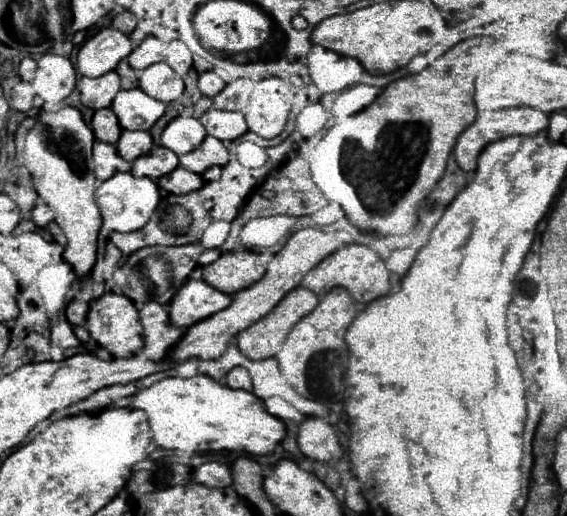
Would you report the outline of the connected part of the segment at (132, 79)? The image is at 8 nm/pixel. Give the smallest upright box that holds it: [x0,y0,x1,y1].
[117,60,139,90]

